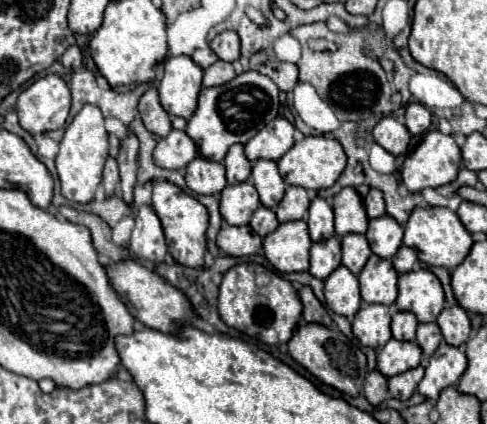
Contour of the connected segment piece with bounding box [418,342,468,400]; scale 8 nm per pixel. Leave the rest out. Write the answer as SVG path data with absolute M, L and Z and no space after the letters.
M442 342L438 350L430 356L430 364L426 368L426 374L422 382L418 384L418 392L426 400L436 400L440 392L448 386L456 386L460 376L466 370L466 354L458 348Z

